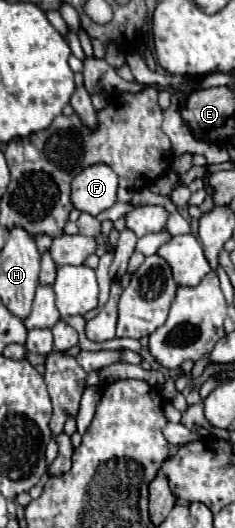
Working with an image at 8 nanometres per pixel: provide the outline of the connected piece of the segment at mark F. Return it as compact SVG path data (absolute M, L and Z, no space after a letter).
M93 164L71 182L71 202L91 216L109 210L117 202L117 174L105 164Z

